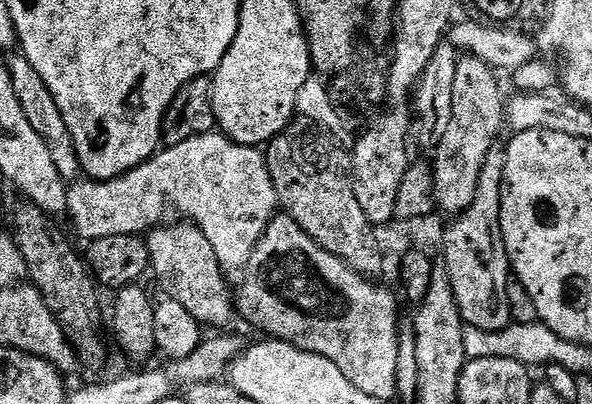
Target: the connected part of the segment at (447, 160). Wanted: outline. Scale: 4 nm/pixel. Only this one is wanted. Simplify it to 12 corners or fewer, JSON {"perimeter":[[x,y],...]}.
{"perimeter":[[457,65],[432,159],[437,206],[459,215],[506,123],[495,70]]}

